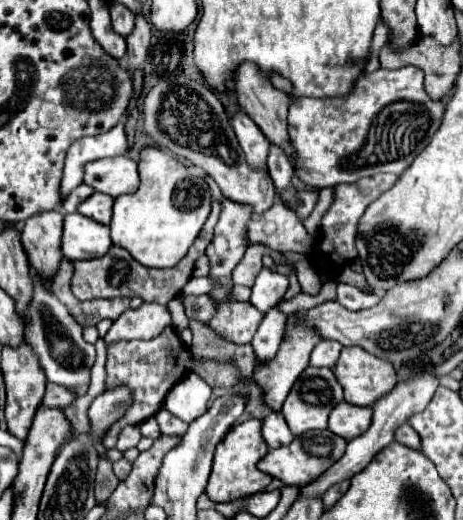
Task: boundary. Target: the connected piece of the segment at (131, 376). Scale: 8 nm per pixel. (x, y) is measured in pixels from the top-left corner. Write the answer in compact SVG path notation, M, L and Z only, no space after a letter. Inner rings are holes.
M167 325L167 329L163 329L163 333L151 341L117 341L117 345L107 345L105 369L107 369L105 387L115 389L125 385L127 389L131 389L131 397L133 397L127 413L119 421L115 421L115 425L111 425L111 429L107 429L107 433L101 437L101 443L105 449L115 447L117 435L125 425L139 425L145 419L153 417L161 409L173 385L179 379L183 379L187 373L195 373L203 377L203 381L207 381L211 389L221 389L221 387L231 389L241 381L241 373L233 361L195 359L191 351L181 343L177 331L171 325Z

